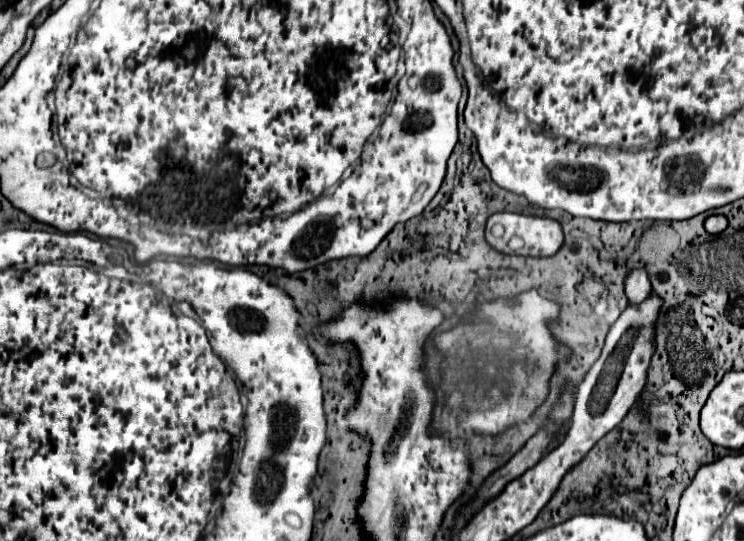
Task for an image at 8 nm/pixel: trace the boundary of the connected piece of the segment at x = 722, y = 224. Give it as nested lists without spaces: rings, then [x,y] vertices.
[[[709,216],[707,220],[705,220],[705,230],[709,232],[709,234],[719,234],[719,232],[723,232],[727,228],[727,218],[725,216]]]

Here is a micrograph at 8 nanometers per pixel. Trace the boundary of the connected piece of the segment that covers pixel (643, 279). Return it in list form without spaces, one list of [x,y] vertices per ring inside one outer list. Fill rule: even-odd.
[[[633,268],[627,278],[625,278],[625,294],[629,298],[631,304],[639,304],[643,302],[643,298],[647,298],[651,294],[651,284],[649,284],[649,276],[643,268]]]

